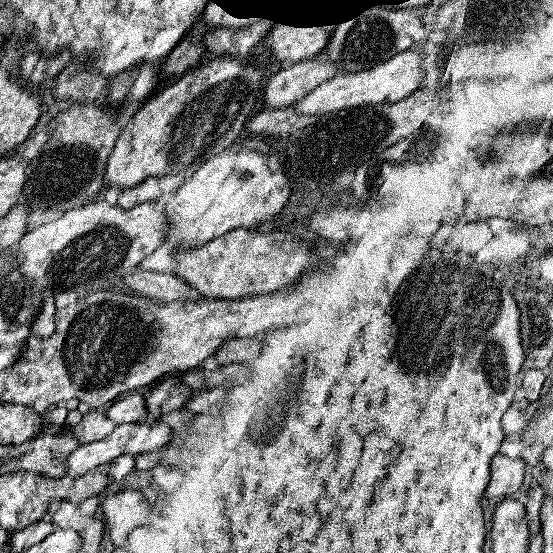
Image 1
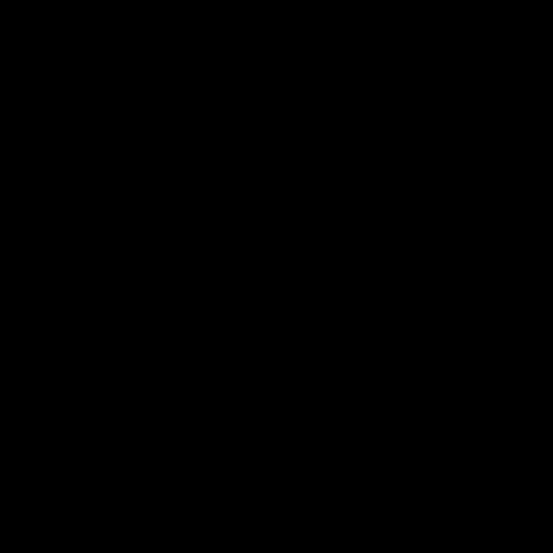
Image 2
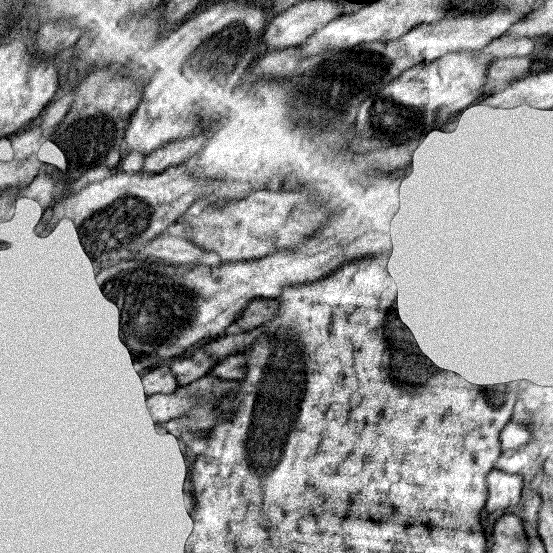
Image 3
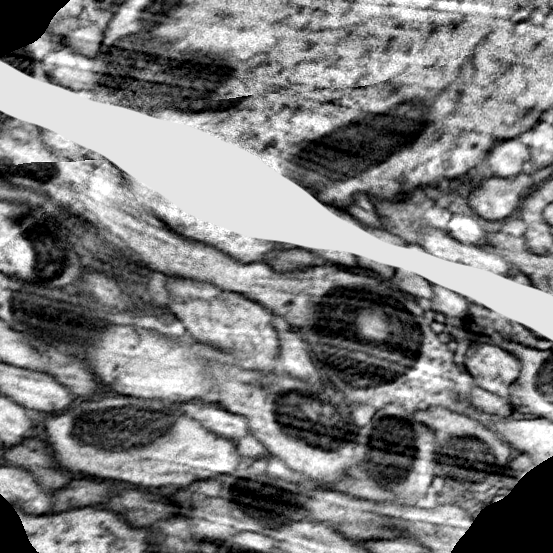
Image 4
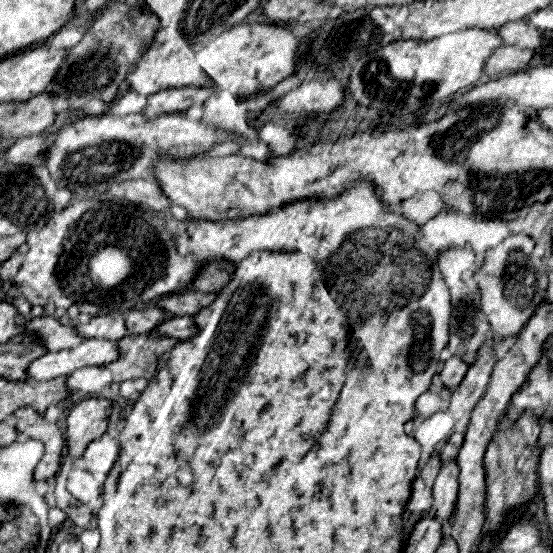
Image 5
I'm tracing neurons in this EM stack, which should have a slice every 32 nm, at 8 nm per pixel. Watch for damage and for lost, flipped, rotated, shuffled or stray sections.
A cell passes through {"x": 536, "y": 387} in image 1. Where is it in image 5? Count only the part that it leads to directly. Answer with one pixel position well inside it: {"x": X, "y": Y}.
{"x": 453, "y": 371}

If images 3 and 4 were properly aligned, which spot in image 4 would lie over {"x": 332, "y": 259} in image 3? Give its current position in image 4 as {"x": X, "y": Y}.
{"x": 191, "y": 249}

